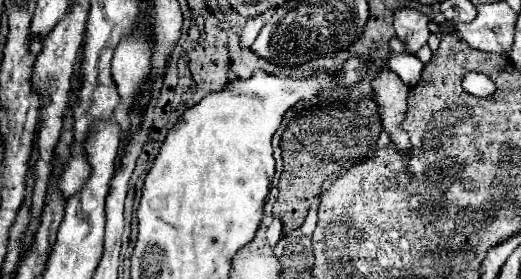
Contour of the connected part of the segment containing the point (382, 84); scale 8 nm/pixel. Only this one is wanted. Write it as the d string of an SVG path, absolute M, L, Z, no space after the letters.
M380 72L378 78L372 82L372 88L376 92L376 102L380 106L384 130L390 134L390 140L396 142L400 150L406 152L410 148L408 134L402 132L398 124L404 114L408 86L394 72Z

